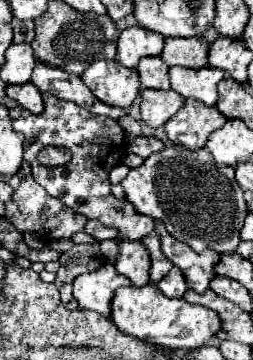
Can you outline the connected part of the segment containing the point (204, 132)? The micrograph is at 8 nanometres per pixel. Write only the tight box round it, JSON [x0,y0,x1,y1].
[165,100,227,150]

